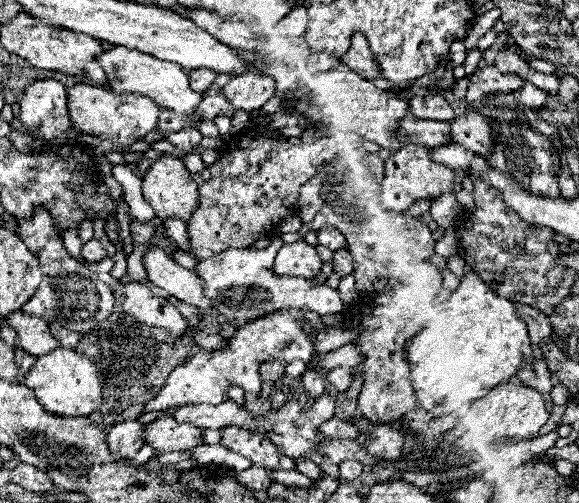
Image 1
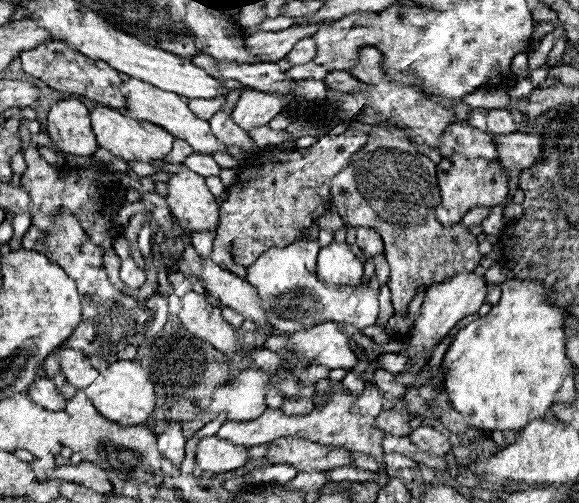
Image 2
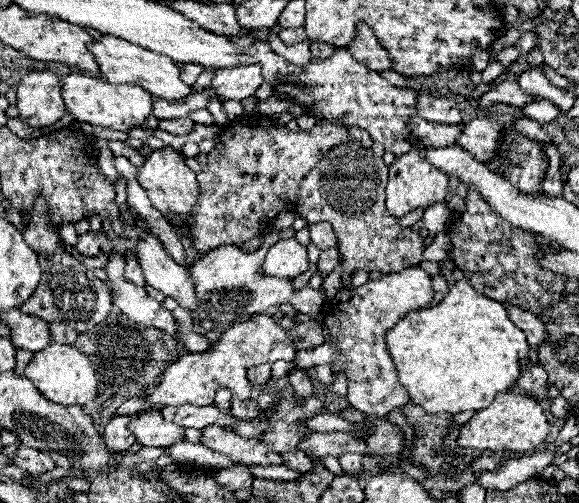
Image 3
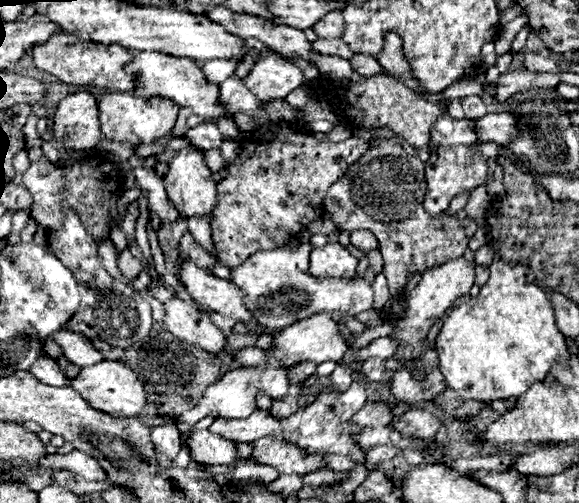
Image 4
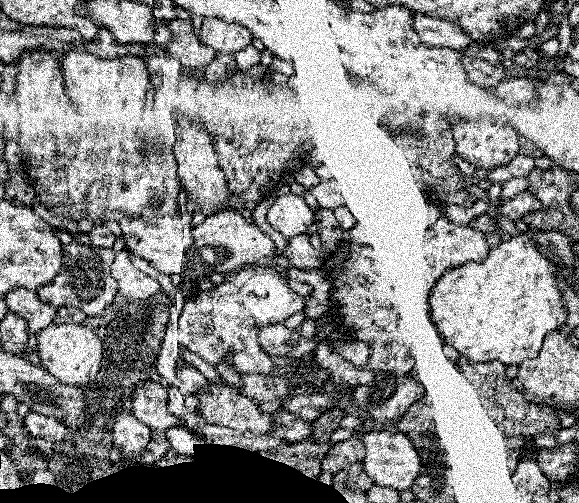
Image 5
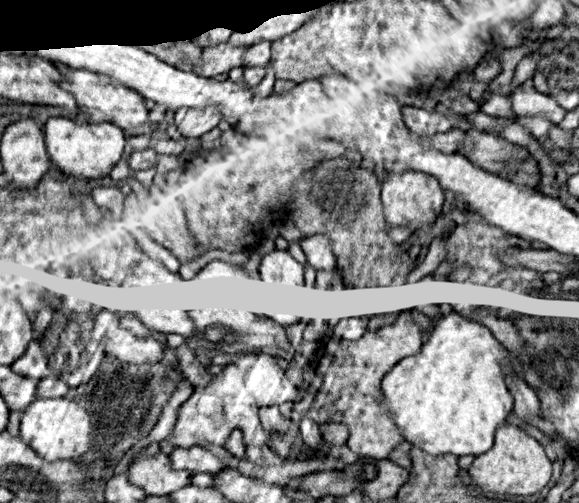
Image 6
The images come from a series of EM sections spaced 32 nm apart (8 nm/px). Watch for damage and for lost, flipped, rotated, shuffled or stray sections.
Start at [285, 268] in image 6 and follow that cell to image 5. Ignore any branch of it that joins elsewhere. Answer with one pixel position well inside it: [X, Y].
[290, 216]

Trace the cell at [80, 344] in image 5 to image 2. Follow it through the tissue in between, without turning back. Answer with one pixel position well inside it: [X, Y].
[122, 393]

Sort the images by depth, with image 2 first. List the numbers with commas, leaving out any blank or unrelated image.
2, 4, 1, 3, 6, 5

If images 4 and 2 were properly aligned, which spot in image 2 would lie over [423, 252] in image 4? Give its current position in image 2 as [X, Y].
[431, 265]

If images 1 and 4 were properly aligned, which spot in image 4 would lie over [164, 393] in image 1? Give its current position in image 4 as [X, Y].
[199, 406]

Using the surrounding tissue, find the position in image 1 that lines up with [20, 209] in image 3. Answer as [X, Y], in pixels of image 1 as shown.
[22, 222]

